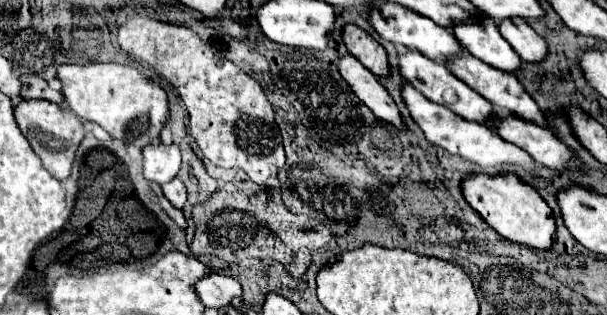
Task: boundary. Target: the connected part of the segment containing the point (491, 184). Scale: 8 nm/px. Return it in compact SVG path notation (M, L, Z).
M476 174L468 176L462 182L462 192L466 202L486 220L490 228L494 228L502 238L524 244L536 250L550 250L552 238L556 232L556 220L550 206L542 200L542 196L528 184L520 182L516 176L486 176Z

